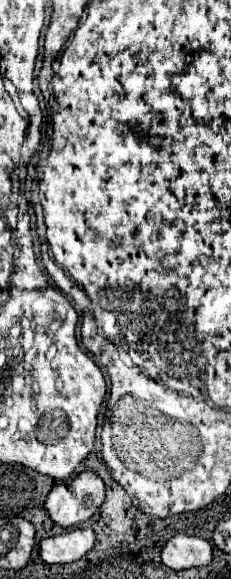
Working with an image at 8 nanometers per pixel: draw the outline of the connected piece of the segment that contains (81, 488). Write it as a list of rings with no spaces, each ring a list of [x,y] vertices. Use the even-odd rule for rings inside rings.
[[[83,471],[75,479],[57,483],[45,501],[49,517],[61,527],[73,527],[93,517],[105,501],[103,479],[93,471]]]

